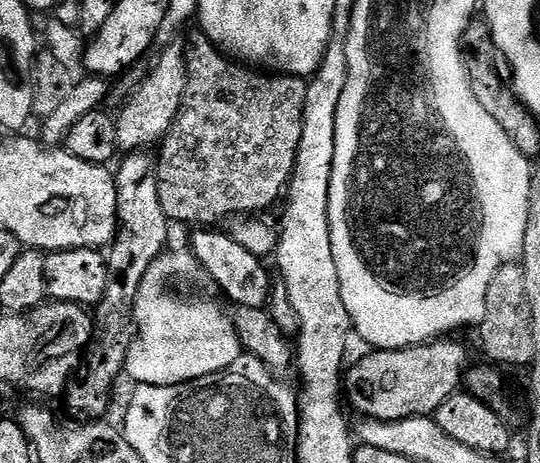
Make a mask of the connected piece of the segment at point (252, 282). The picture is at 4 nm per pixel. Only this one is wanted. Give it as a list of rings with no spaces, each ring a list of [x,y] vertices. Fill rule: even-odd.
[[[201,227],[196,230],[191,244],[191,252],[197,259],[197,264],[207,276],[211,277],[234,301],[234,306],[243,309],[265,309],[269,303],[271,292],[271,280],[269,273],[265,270],[266,262],[255,256],[243,243],[239,243],[228,232],[217,233],[216,228]]]

